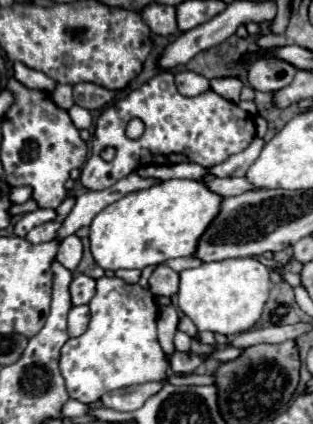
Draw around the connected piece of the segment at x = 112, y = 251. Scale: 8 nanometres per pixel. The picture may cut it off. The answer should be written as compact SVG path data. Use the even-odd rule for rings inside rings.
M170 179L156 183L142 191L132 191L120 201L102 209L90 225L90 251L102 269L144 269L146 265L160 265L168 259L194 255L200 237L220 213L224 197L210 191L202 181Z

